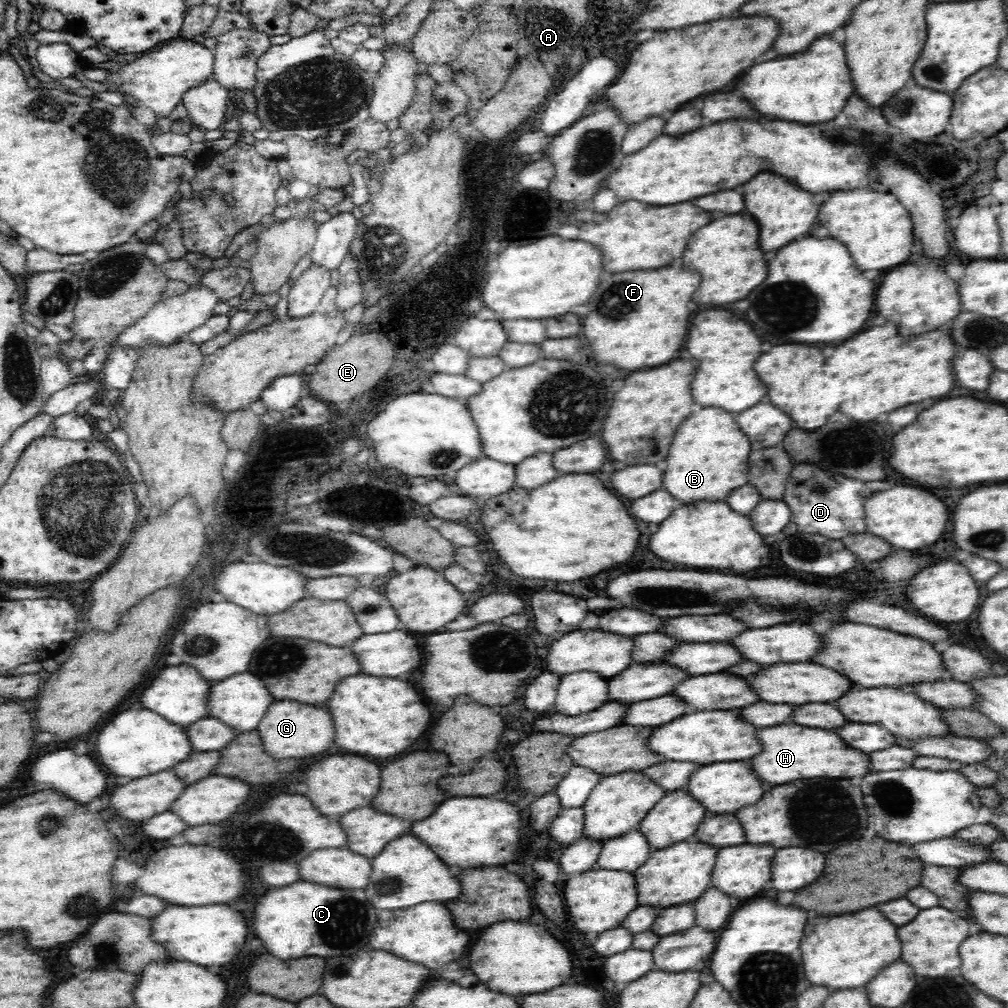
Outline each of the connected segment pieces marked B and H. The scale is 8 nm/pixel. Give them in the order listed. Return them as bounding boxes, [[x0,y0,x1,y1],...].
[[664,407,750,502],[752,724,870,784]]

